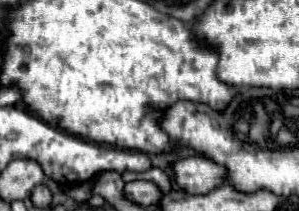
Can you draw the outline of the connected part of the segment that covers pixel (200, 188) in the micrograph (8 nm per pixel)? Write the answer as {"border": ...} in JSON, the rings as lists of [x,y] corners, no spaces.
{"border":[[[202,156],[180,158],[170,168],[178,188],[188,194],[206,194],[226,182],[226,170]]]}

